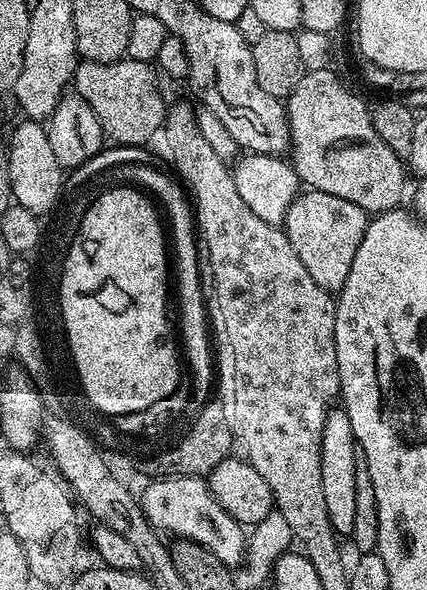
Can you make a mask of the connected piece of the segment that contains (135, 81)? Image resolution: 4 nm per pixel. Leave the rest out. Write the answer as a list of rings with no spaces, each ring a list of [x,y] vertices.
[[[126,57],[118,62],[80,61],[75,68],[73,88],[93,108],[104,135],[123,146],[139,146],[160,133],[165,101],[159,91],[160,79],[148,63]]]

